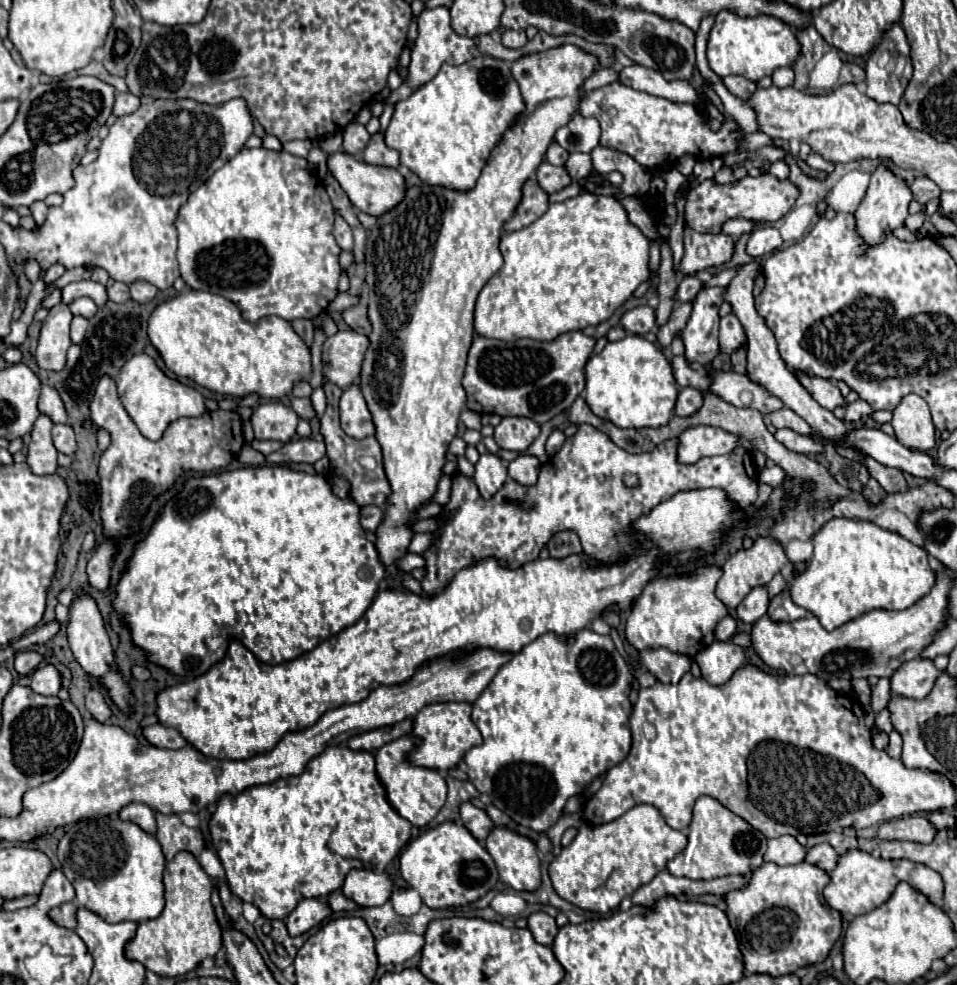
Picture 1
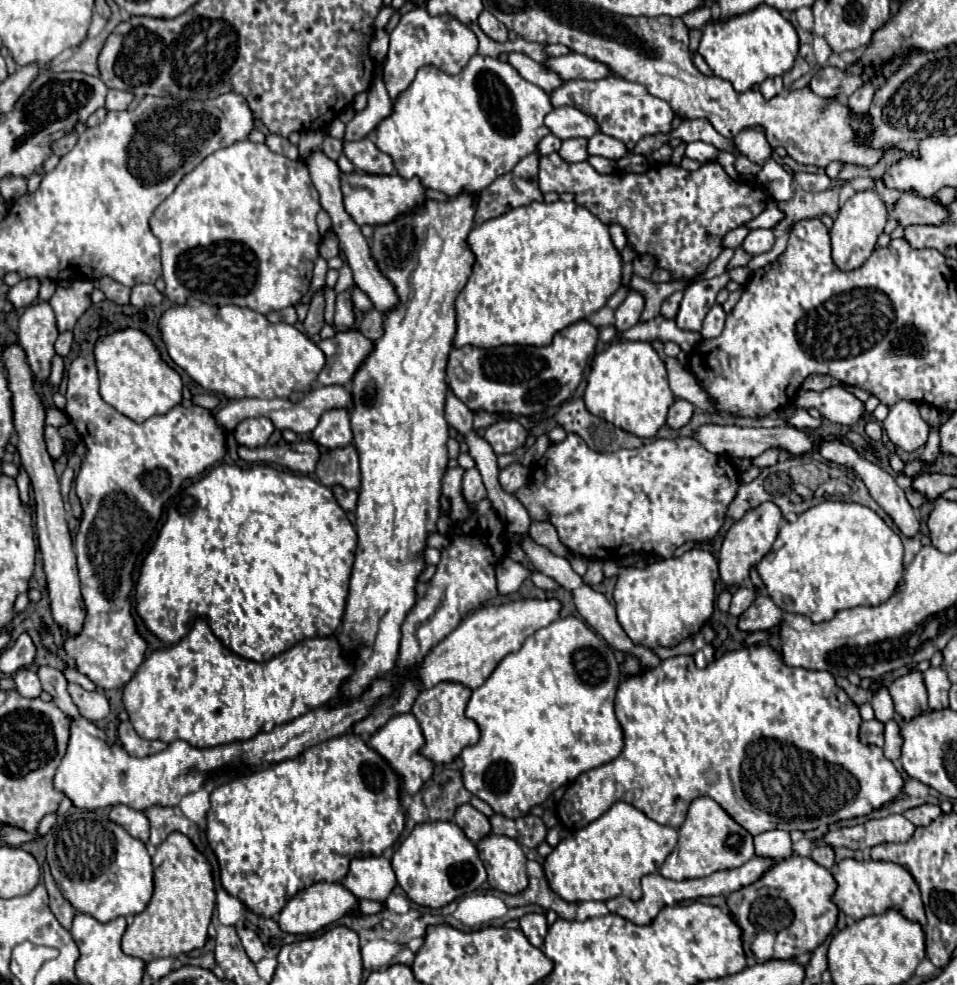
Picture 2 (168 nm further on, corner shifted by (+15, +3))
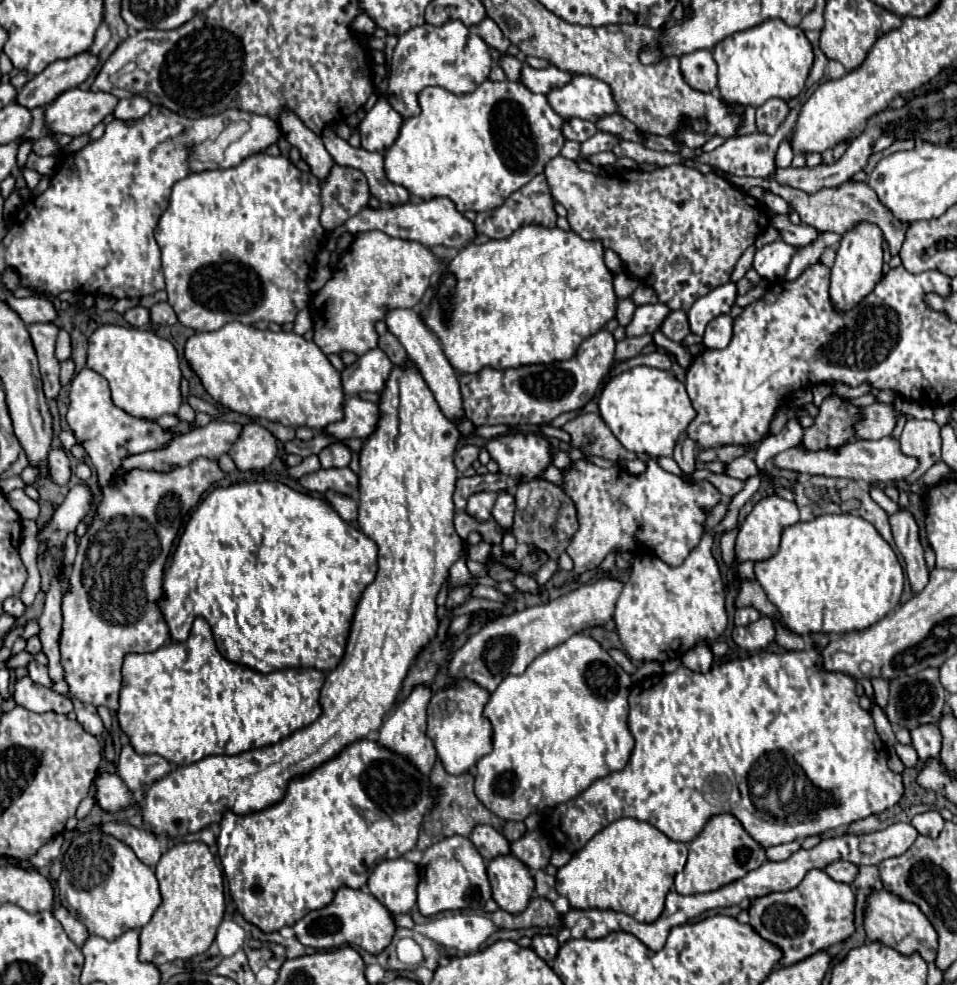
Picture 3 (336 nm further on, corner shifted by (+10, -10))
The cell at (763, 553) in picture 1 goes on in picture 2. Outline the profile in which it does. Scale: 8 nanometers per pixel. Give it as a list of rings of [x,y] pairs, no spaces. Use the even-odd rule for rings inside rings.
[[[766,501],[766,503],[760,503],[758,507],[752,507],[744,513],[744,517],[740,521],[736,521],[726,537],[724,537],[724,543],[722,543],[722,549],[720,549],[720,579],[724,581],[726,587],[732,587],[732,585],[742,585],[750,579],[750,567],[756,567],[760,563],[760,559],[768,553],[768,549],[772,547],[776,535],[778,535],[778,529],[782,525],[784,517],[782,517],[782,511],[778,509],[776,503],[772,501]]]

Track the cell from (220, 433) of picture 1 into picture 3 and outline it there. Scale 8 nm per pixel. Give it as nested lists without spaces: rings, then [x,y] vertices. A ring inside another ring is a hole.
[[[83,368],[71,380],[69,392],[69,412],[67,424],[73,430],[77,442],[85,448],[91,458],[91,464],[97,472],[97,486],[101,492],[101,500],[97,504],[97,514],[87,530],[87,534],[79,540],[77,558],[73,562],[69,574],[71,592],[63,596],[63,632],[61,632],[61,664],[65,668],[65,680],[69,684],[69,692],[81,700],[95,706],[107,706],[111,712],[119,706],[119,692],[123,686],[121,666],[127,654],[147,654],[155,652],[163,646],[169,638],[167,624],[157,608],[157,598],[161,598],[161,580],[163,580],[163,566],[171,552],[173,540],[179,534],[187,514],[191,508],[197,506],[201,494],[215,482],[219,482],[225,472],[219,468],[219,462],[209,458],[195,458],[189,466],[175,466],[169,472],[155,472],[155,470],[129,470],[119,474],[119,468],[125,458],[133,454],[143,454],[149,450],[161,450],[167,446],[177,434],[173,430],[161,428],[157,422],[139,420],[129,416],[127,412],[119,410],[111,402],[109,384],[101,374]]]

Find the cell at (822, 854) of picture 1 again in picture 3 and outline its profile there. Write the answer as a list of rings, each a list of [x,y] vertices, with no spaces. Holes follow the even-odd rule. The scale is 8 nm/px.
[[[837,860],[837,862],[829,864],[829,866],[825,868],[825,872],[827,872],[833,880],[837,880],[837,882],[851,884],[853,878],[855,878],[855,874],[857,874],[857,866],[851,864],[851,862],[845,862],[845,860]]]

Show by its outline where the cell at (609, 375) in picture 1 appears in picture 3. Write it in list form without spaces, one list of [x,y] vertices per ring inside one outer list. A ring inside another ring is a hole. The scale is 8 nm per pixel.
[[[635,366],[613,376],[599,396],[599,414],[627,450],[649,454],[651,458],[671,456],[677,438],[695,418],[685,384],[673,372],[651,366]]]

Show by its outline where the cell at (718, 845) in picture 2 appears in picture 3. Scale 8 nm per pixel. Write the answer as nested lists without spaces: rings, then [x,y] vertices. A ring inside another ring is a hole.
[[[717,814],[707,820],[699,836],[689,844],[689,858],[685,870],[675,876],[675,890],[679,894],[697,894],[717,890],[733,880],[743,878],[747,872],[759,868],[765,862],[765,848],[757,844],[731,814]]]

